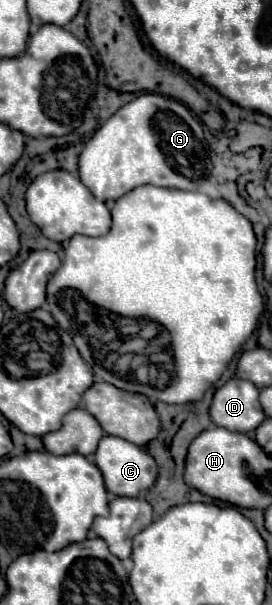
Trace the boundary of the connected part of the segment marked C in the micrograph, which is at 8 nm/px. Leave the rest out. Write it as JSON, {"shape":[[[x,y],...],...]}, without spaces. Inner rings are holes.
{"shape":[[[104,436],[98,442],[96,466],[104,474],[106,490],[116,496],[140,496],[156,482],[156,476],[158,476],[156,460],[140,446],[136,446],[124,438],[118,438],[118,436]]]}

